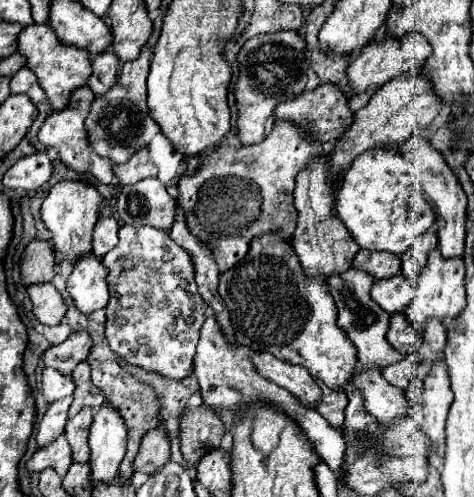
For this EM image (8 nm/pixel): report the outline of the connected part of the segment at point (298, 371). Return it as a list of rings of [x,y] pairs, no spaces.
[[[252,353],[250,361],[254,363],[258,375],[288,389],[304,405],[314,407],[316,401],[320,399],[320,389],[314,383],[314,379],[308,375],[308,371],[304,371],[304,367],[280,361],[270,353]]]

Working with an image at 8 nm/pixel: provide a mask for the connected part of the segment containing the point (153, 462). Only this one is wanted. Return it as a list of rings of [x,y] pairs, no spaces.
[[[162,427],[150,429],[140,441],[140,449],[132,461],[132,469],[152,475],[158,467],[168,463],[168,459],[170,459],[170,441],[166,437],[166,431]]]

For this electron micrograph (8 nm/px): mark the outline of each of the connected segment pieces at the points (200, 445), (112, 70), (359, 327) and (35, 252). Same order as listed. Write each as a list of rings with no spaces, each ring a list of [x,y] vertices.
[[[186,407],[180,415],[180,451],[190,463],[198,463],[204,451],[220,447],[224,425],[220,417],[206,407]]]
[[[102,51],[92,59],[92,75],[88,77],[88,87],[92,89],[94,95],[102,95],[116,83],[116,75],[120,71],[120,59],[110,51]]]
[[[354,267],[346,271],[340,277],[332,277],[328,281],[330,285],[330,295],[334,297],[336,309],[338,309],[338,325],[342,331],[348,335],[348,339],[354,343],[358,351],[358,361],[360,361],[360,371],[370,371],[370,369],[386,369],[398,361],[402,361],[402,355],[392,349],[392,345],[386,341],[388,325],[390,325],[390,315],[386,311],[380,311],[376,303],[370,299],[370,287],[374,279],[368,273],[356,271]]]
[[[34,239],[20,257],[22,285],[48,283],[56,273],[56,257],[48,241]]]

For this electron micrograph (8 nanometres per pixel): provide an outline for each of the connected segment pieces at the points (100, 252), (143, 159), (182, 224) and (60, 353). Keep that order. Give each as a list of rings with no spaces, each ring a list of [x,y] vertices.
[[[102,217],[96,227],[94,227],[94,241],[92,241],[92,247],[94,247],[94,257],[102,259],[110,249],[116,247],[118,243],[118,221],[114,217]]]
[[[140,151],[140,155],[136,155],[136,159],[130,159],[124,165],[114,165],[112,171],[118,179],[118,187],[126,187],[126,185],[138,183],[140,179],[156,177],[158,167],[148,159],[148,151]]]
[[[178,207],[178,217],[176,223],[170,231],[170,237],[174,243],[178,243],[182,249],[186,249],[192,257],[194,269],[196,269],[196,285],[200,289],[202,299],[214,309],[216,321],[220,323],[222,333],[234,341],[234,331],[232,331],[232,323],[230,323],[230,311],[224,307],[224,301],[218,295],[218,265],[212,259],[212,253],[206,245],[202,245],[194,235],[190,235],[190,231],[186,229],[186,221],[184,221],[184,213]]]
[[[84,331],[72,333],[64,343],[52,345],[48,351],[44,351],[42,361],[46,367],[52,367],[60,371],[62,375],[70,375],[72,369],[88,357],[90,351],[90,337]]]

